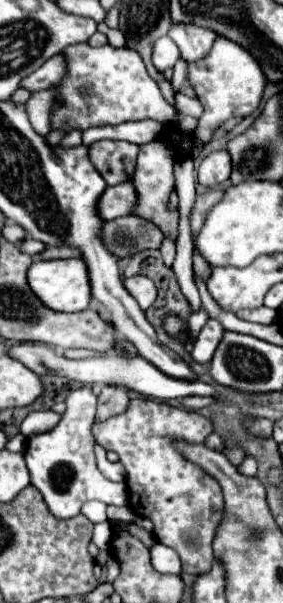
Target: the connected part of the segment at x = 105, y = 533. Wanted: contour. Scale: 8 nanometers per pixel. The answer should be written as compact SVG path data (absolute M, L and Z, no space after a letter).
M103 521L103 523L97 523L97 525L93 527L91 543L95 543L99 549L107 551L107 549L109 549L109 543L111 543L111 537L113 537L111 523L109 523L109 521Z

